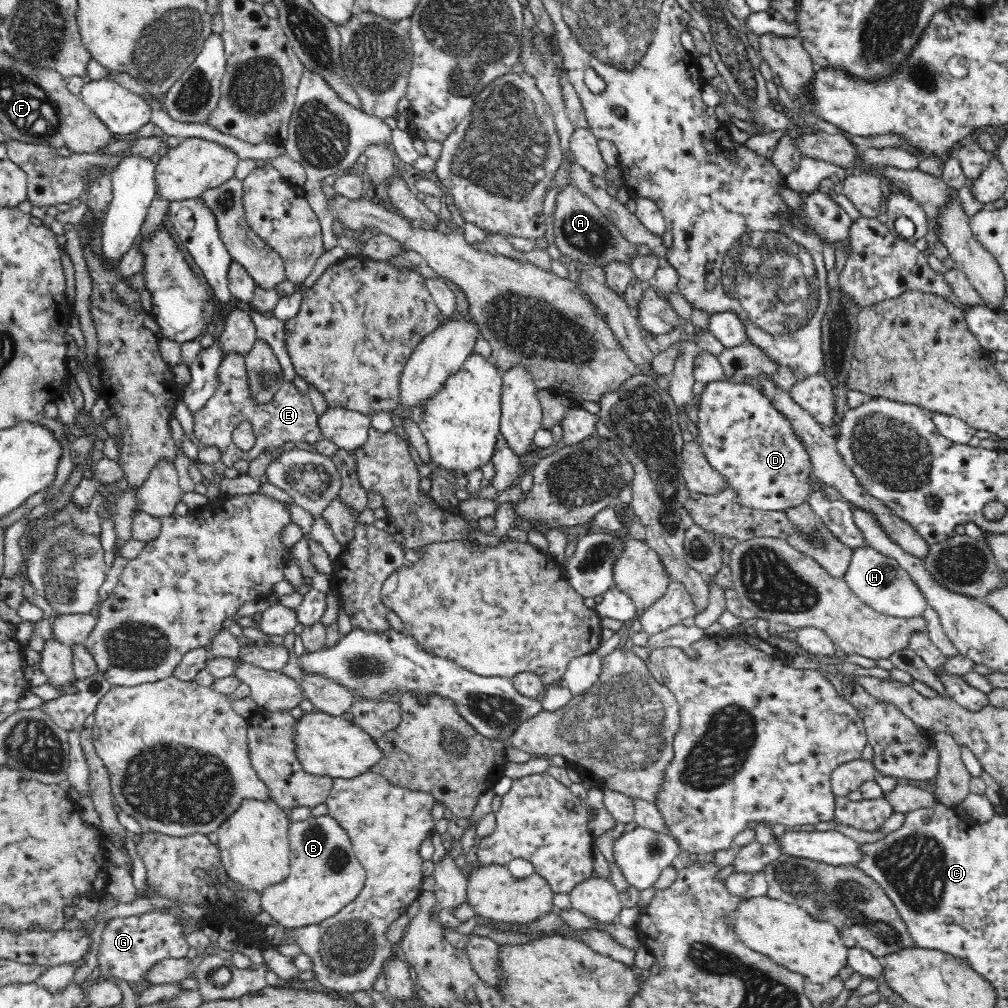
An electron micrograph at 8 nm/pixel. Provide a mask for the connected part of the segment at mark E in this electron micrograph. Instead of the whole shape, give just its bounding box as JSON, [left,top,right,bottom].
[193,353,322,468]

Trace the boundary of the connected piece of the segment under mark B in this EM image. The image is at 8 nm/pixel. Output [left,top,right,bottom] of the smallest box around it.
[261,814,366,929]

